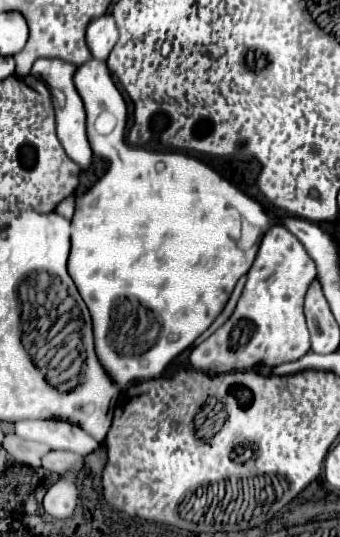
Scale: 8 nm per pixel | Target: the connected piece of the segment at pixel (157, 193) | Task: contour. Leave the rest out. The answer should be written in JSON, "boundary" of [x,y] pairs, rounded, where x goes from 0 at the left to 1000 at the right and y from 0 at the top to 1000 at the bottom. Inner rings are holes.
{"boundary":[[[265,110],[235,121],[218,158],[253,199],[253,244],[271,285],[318,296],[324,307],[253,359],[224,363],[200,508],[265,575],[294,680],[347,721],[371,721],[471,702],[494,676],[624,605],[700,516],[729,508],[759,467],[753,456],[735,464],[706,460],[712,415],[782,426],[794,412],[782,412],[782,393],[765,378],[582,296],[371,270],[359,263],[365,240],[353,240],[353,229],[371,229],[371,188],[335,158],[312,117]]]}

